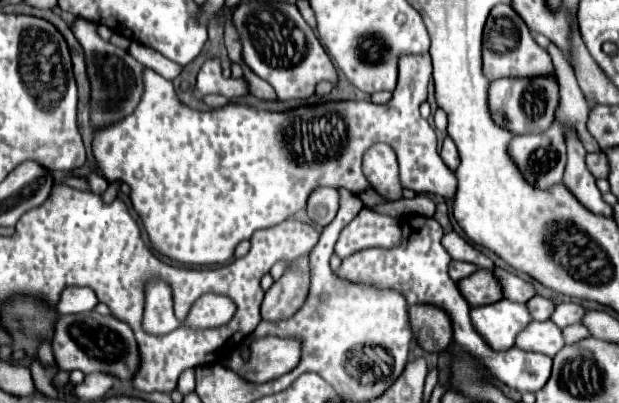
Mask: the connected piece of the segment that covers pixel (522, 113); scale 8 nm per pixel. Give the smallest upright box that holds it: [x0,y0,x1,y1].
[490,76,560,134]

